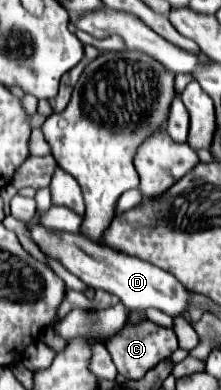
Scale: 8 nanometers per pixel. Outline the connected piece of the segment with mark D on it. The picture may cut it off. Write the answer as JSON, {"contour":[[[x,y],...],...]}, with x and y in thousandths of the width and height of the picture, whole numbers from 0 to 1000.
{"contour":[[[158,569],[131,574],[131,590],[140,590],[149,615],[204,651],[285,672],[285,682],[321,703],[367,713],[394,733],[430,744],[457,738],[493,754],[520,754],[566,790],[629,795],[629,800],[647,800],[656,790],[710,790],[783,815],[855,810],[864,749],[801,713],[783,713],[774,697],[747,697],[674,672],[620,667],[611,656],[566,656],[557,646],[520,646],[484,631],[457,631],[403,615],[394,605],[303,605],[303,595],[249,600],[249,595],[204,590],[195,574],[158,574]]]}

